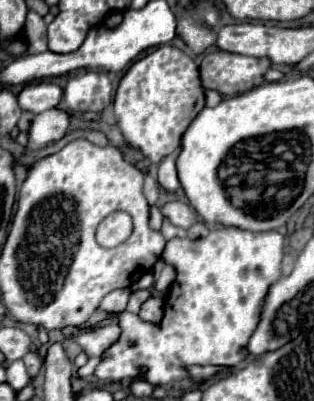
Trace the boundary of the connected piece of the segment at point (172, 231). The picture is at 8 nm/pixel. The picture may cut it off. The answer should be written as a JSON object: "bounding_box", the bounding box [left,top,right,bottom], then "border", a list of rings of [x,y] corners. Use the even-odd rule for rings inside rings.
{"bounding_box":[160,219,186,239],"border":[[[164,219],[164,221],[162,221],[162,229],[160,229],[160,233],[162,233],[166,239],[186,237],[186,231],[184,231],[184,229],[180,229],[180,227],[176,227],[176,225],[172,225],[172,223],[168,223],[168,219]]]}

